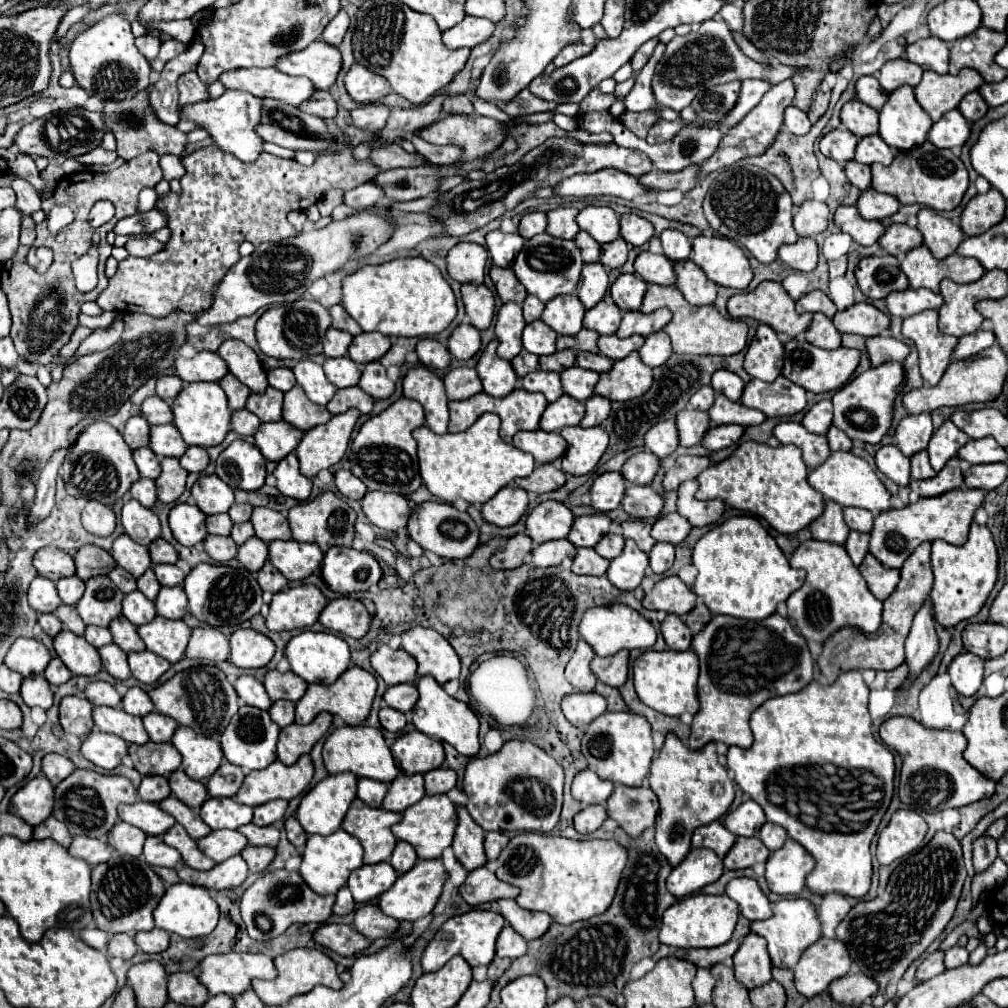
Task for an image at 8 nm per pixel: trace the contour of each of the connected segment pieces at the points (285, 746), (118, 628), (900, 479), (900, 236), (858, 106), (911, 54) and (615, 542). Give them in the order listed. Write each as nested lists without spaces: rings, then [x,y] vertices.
[[[319,713],[309,725],[293,723],[289,727],[283,727],[277,743],[277,759],[283,765],[293,765],[301,755],[309,753],[313,745],[329,731],[331,721],[331,713]]]
[[[117,617],[111,621],[109,631],[113,635],[113,643],[119,645],[125,653],[131,651],[145,651],[145,643],[137,635],[137,627],[133,623],[127,623],[127,619]]]
[[[895,445],[881,447],[875,455],[875,463],[877,463],[879,471],[885,473],[889,479],[893,479],[897,485],[901,485],[901,487],[909,485],[911,463]]]
[[[891,225],[887,227],[885,235],[879,239],[879,245],[895,257],[907,255],[911,249],[919,247],[923,243],[923,237],[919,229],[913,229],[909,225]]]
[[[853,99],[841,109],[841,123],[857,137],[875,135],[879,131],[879,113],[859,99]]]
[[[927,37],[927,39],[919,39],[911,45],[907,45],[907,59],[923,65],[925,69],[937,71],[937,73],[947,73],[949,67],[949,45],[943,43],[941,39],[935,37]]]
[[[607,533],[595,547],[593,547],[601,557],[605,559],[615,559],[623,551],[623,537],[615,533]]]

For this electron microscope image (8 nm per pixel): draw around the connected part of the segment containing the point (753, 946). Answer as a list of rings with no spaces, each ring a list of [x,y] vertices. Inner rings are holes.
[[[749,933],[741,941],[739,951],[733,955],[733,963],[737,981],[743,983],[747,989],[755,989],[773,979],[767,945],[765,939],[761,939],[759,935]]]

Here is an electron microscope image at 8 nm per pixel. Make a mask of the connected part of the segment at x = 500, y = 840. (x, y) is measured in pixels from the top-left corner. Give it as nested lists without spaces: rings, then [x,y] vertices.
[[[495,831],[487,833],[487,835],[485,835],[484,847],[489,861],[498,857],[501,850],[500,846],[503,845],[503,849],[505,849],[505,847],[507,847],[507,843],[509,843],[509,837],[507,837],[505,833]]]

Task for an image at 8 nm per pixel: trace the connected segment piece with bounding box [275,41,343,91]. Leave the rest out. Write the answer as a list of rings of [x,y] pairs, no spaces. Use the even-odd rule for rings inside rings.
[[[315,41],[303,51],[293,51],[281,57],[275,67],[287,75],[305,75],[317,89],[329,91],[339,75],[341,63],[343,59],[339,47],[325,41]]]

